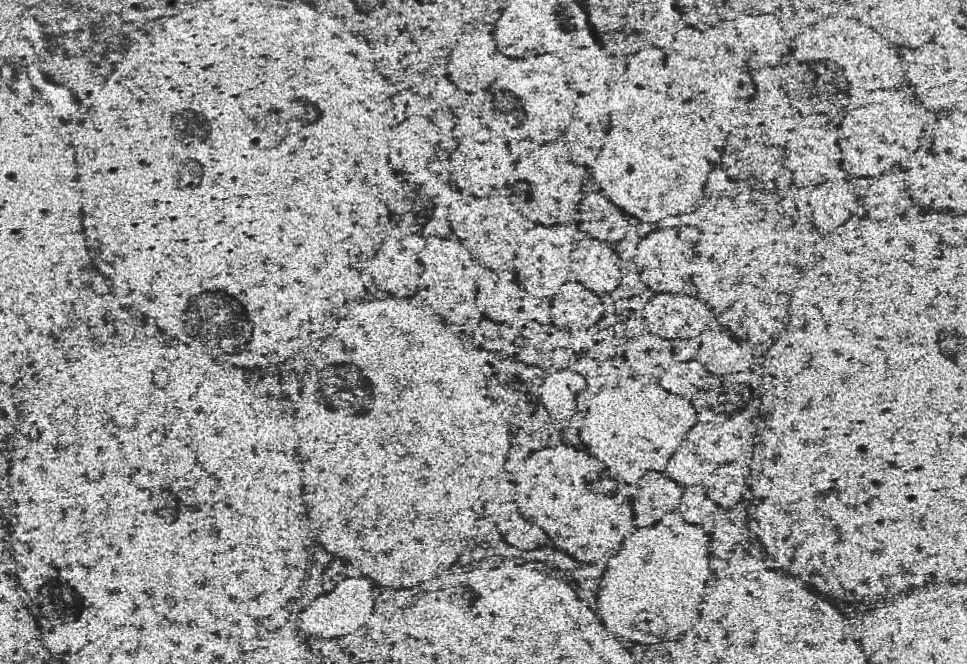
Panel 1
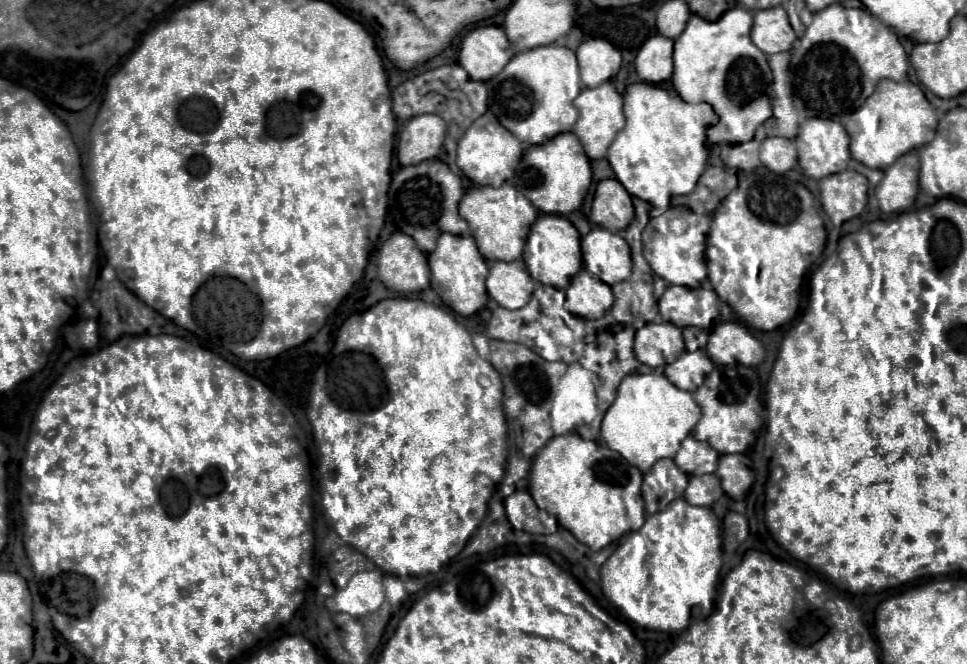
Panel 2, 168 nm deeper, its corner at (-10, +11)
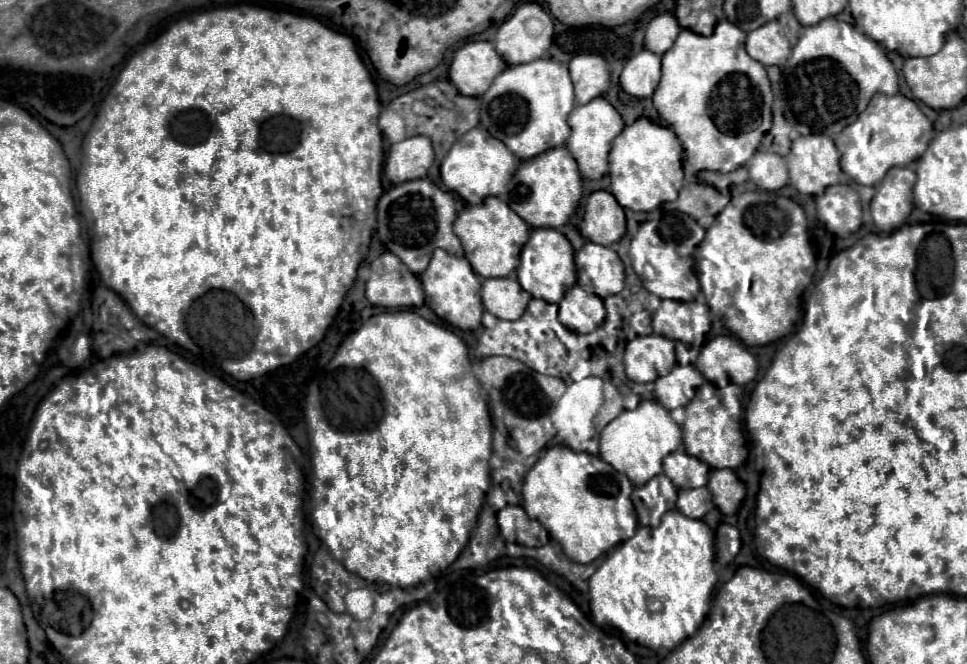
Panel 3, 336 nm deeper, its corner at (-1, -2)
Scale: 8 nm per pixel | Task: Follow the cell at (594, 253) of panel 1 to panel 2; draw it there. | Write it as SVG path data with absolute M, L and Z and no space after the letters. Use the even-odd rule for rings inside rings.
M592 228L582 238L584 268L606 284L628 280L632 258L626 240L606 228Z

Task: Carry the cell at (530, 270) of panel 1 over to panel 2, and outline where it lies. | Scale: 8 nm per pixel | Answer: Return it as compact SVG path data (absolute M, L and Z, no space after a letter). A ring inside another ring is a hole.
M540 214L538 220L530 228L530 236L524 248L524 262L528 272L540 284L548 284L554 288L566 288L572 276L582 268L580 254L580 234L564 216L556 214Z

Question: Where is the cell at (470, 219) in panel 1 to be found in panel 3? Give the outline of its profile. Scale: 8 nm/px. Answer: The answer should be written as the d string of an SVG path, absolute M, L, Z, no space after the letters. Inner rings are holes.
M487 197L481 205L465 207L455 219L453 231L461 239L467 261L477 271L477 275L485 279L511 275L519 265L519 253L529 237L529 225L497 197Z

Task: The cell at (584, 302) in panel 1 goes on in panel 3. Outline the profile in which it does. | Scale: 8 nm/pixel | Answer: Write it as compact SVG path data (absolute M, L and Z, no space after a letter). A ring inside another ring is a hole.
M579 285L569 289L559 303L559 321L575 333L591 333L605 319L603 299L585 293Z

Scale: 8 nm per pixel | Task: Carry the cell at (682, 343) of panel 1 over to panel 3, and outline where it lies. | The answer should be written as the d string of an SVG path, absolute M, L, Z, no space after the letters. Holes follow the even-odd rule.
M682 342L675 343L675 351L677 351L677 363L679 365L694 364L699 354L699 349Z

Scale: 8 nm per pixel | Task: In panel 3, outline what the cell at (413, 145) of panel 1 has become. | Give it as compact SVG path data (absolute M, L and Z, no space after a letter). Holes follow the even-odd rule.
M409 137L391 145L389 157L385 161L385 175L393 185L427 177L433 157L435 155L429 137Z

